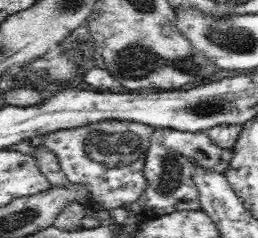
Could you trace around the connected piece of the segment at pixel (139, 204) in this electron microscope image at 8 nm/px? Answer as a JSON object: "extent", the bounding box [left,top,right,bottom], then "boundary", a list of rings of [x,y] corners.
{"extent":[128,128,233,220],"boundary":[[[156,128],[151,134],[149,149],[144,161],[145,189],[137,202],[128,208],[139,218],[153,220],[173,211],[198,210],[200,201],[192,169],[203,166],[212,172],[224,174],[233,159],[232,149],[217,147],[205,132],[179,131],[173,128]]]}

